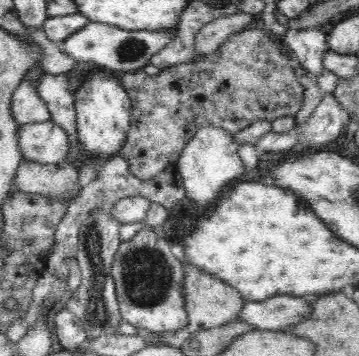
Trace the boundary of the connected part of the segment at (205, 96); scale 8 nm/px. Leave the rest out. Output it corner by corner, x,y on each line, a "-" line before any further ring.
246,29
243,31
240,31
239,33
236,33
235,35
232,35
219,49
216,49
212,55
208,55
208,57
204,57
204,59
200,59
200,61
195,62
189,62
189,63
182,63
173,67
168,67
165,69
162,69
158,74
156,75
148,75
144,72
144,70
136,70
136,71
127,71
122,75
122,79
120,79
120,84
122,84
122,88
126,90
126,94
130,97
131,101
131,119
130,119
130,129
128,129
128,135
126,135
126,143
124,143
123,149
118,153
118,155
123,155
123,157
126,157
128,159
128,164
130,165
130,172
134,174
136,177
140,178
141,180
146,181
147,179
153,178
155,175
158,175
160,172
165,171
169,166
173,165
176,166
178,159
180,158
180,155
182,155
182,151
184,151
185,143
188,143
190,141
190,138
197,133
197,131
200,128
203,128
204,126
216,126
218,128
222,128
228,132
237,132
238,130
244,129
245,127
248,127
249,125
252,125
253,123
256,123
260,120
270,120
271,122
274,121
277,117
282,117
285,115
296,115
298,111
300,111
300,107
302,107
302,103
304,100
304,93
305,88
300,84
299,78
296,77
294,74
294,69
290,67
289,60
292,59
292,52
288,51
288,47
286,47
286,51
280,51
278,49
278,45
270,39
269,30
267,29

